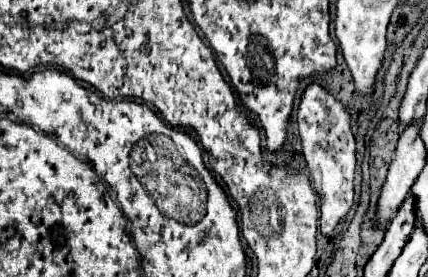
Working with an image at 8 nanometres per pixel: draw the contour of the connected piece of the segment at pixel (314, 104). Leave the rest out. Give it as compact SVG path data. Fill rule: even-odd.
M309 84L301 96L297 126L301 136L301 154L305 158L311 184L319 194L319 232L329 236L353 206L355 138L351 134L349 114L345 106L335 100L335 96L331 96L319 84Z

